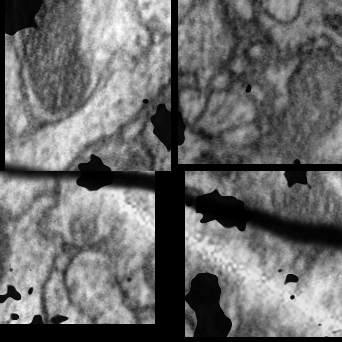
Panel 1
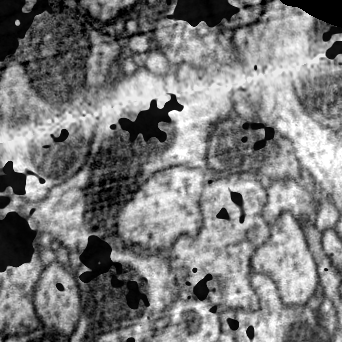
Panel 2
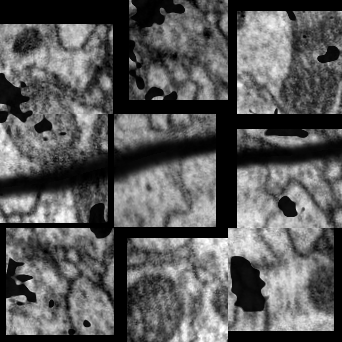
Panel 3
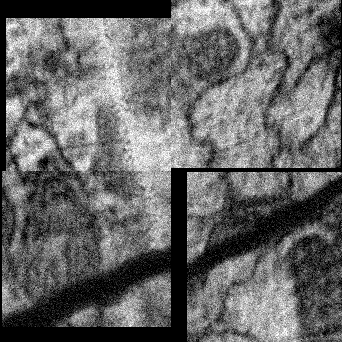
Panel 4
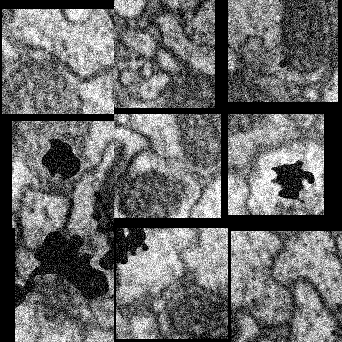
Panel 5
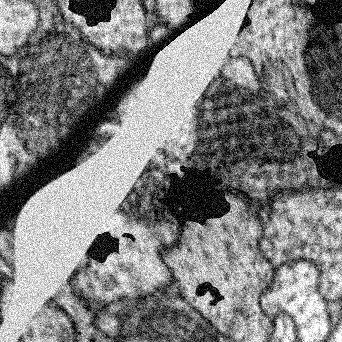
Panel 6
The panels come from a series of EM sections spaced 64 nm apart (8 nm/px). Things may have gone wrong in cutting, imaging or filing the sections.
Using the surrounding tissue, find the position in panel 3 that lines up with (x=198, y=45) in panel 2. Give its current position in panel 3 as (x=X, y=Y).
(x=188, y=38)

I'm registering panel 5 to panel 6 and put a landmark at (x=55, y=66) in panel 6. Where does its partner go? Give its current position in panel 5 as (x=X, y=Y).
(x=36, y=98)

